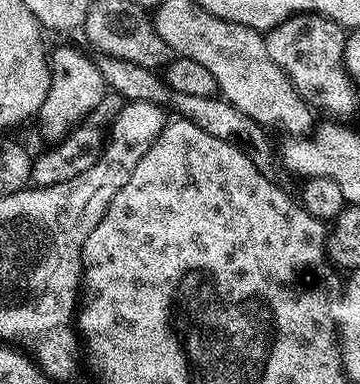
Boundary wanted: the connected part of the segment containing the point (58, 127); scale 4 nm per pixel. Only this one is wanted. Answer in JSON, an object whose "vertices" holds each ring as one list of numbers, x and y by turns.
{"vertices":[[61,46,48,55,49,73,53,79,47,92,47,100,43,100,39,111,41,118,41,134,49,140,60,140,70,130,82,125,85,118,107,95,107,87,99,72,96,61,88,58,81,50,73,46]]}

